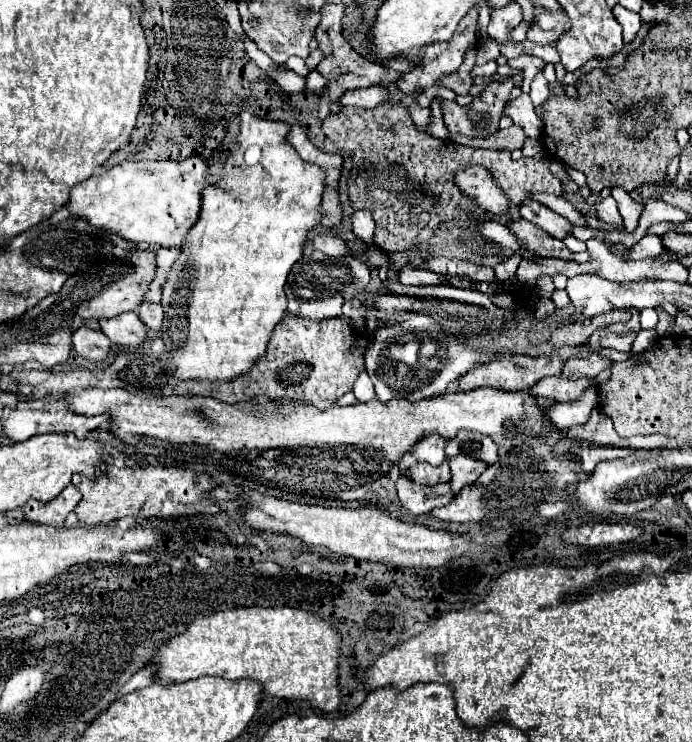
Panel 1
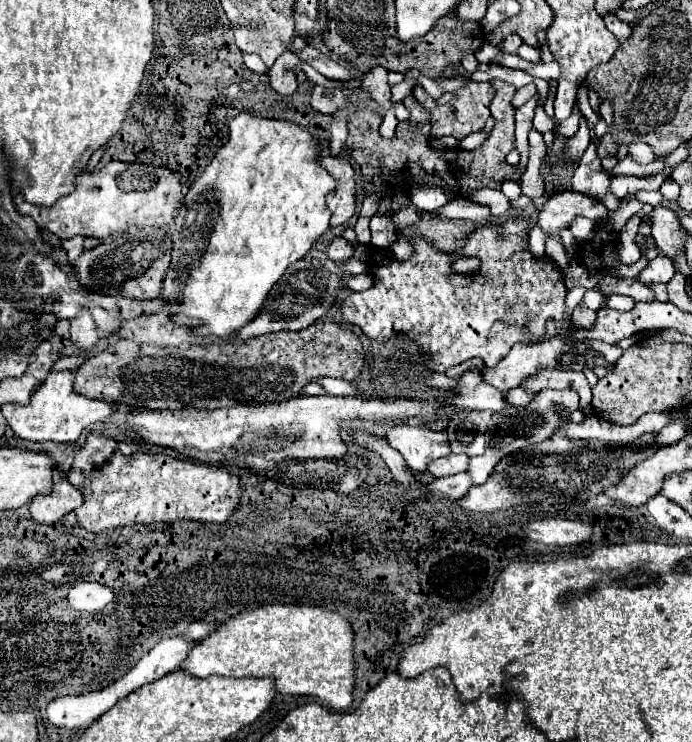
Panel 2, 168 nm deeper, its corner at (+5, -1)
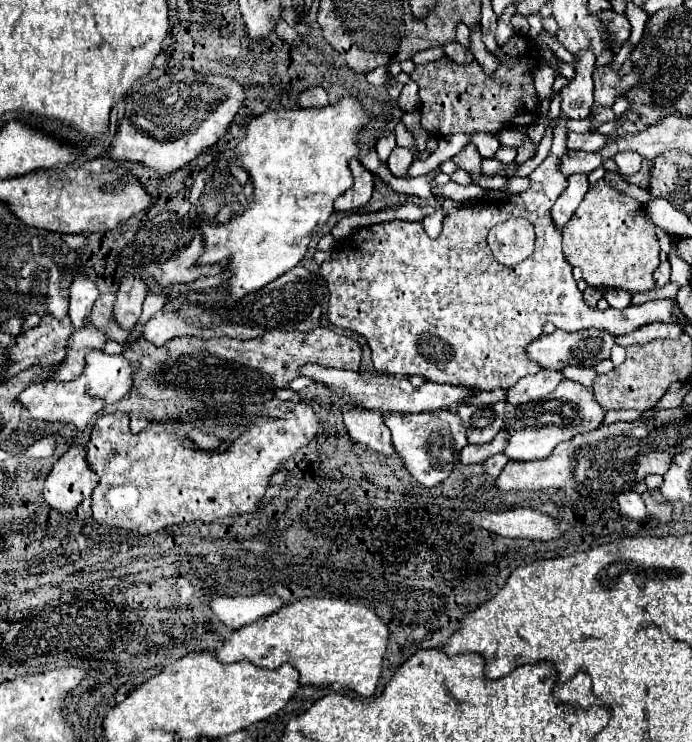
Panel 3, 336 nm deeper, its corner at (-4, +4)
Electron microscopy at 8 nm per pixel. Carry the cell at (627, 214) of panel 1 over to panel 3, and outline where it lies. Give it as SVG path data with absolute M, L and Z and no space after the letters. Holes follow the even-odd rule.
M568 132L568 150L572 148L582 148L586 152L596 152L598 146L602 146L602 142L606 142L606 136L594 132L594 134L574 134Z

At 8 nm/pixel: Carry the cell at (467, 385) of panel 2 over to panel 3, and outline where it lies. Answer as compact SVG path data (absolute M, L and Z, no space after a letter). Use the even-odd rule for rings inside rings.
M308 364L304 370L300 370L300 376L306 376L314 382L324 384L328 390L332 390L336 396L368 408L368 410L382 410L382 412L432 412L432 410L450 410L456 404L464 402L466 398L472 398L476 392L462 388L462 386L448 386L448 384L434 384L434 382L424 382L418 390L412 388L408 378L396 378L388 374L378 374L372 376L368 372L350 372L350 370L336 370L336 368L326 368L318 364Z

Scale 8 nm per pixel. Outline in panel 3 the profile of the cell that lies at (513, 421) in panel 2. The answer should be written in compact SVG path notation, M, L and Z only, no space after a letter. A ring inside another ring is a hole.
M572 380L560 382L560 386L550 394L550 398L528 402L524 406L512 408L506 416L506 428L510 428L510 442L506 446L506 456L510 460L542 460L560 444L574 438L580 432L596 430L604 420L604 408L598 406L594 394Z

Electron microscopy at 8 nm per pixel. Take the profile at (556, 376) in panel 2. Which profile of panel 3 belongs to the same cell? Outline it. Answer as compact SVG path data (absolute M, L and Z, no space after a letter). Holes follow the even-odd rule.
M540 370L538 374L532 376L524 376L520 378L520 382L516 382L512 388L506 390L506 402L508 404L524 404L524 402L532 402L532 400L540 400L544 396L548 396L558 382L562 380L560 370Z

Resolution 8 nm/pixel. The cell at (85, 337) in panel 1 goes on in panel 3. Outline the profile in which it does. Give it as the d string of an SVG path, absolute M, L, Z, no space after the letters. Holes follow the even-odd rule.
M78 272L74 282L70 284L70 310L68 310L70 320L76 330L88 324L86 316L90 314L96 298L98 298L96 284L84 272Z

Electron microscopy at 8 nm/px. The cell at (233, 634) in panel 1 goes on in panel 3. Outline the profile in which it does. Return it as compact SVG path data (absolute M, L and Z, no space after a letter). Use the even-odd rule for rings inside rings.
M312 596L312 598L302 598L302 600L296 600L296 602L290 602L290 604L282 606L278 612L274 612L274 614L264 616L264 618L258 618L256 622L238 628L236 632L230 634L228 640L224 640L222 648L216 650L216 656L218 656L222 662L250 660L252 664L256 664L256 666L260 666L260 668L270 668L270 670L272 670L272 668L280 668L284 662L290 662L290 664L294 664L294 666L298 668L298 672L300 672L300 682L302 682L302 684L316 684L316 686L318 686L318 684L334 684L334 682L338 682L338 684L342 684L342 686L348 686L350 690L358 692L360 696L374 696L376 686L378 686L378 680L380 680L380 674L382 674L382 660L384 660L384 654L386 654L386 646L388 646L388 628L386 628L386 624L384 624L372 610L368 610L368 608L362 606L362 604L352 604L352 602L344 600L344 598L314 598L314 596Z

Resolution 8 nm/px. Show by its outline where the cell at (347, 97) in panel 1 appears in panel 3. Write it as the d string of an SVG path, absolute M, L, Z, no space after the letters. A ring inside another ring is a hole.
M314 86L314 88L306 88L298 94L296 98L296 104L300 108L304 106L326 106L328 104L328 94L322 86Z

